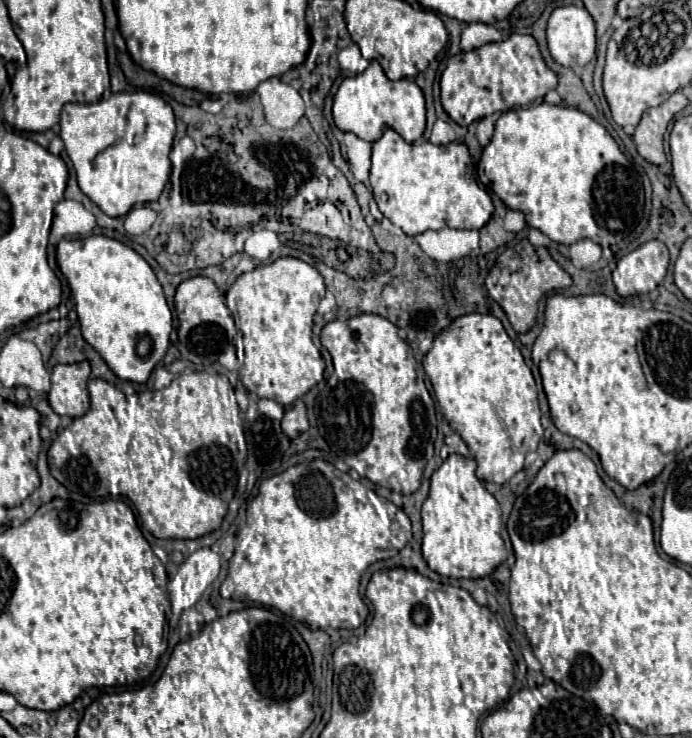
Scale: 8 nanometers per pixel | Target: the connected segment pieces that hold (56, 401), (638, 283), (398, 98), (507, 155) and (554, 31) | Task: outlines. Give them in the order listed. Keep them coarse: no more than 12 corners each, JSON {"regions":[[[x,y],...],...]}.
{"regions":[[[83,363],[53,367],[49,405],[75,419],[89,409]],[[653,239],[617,261],[621,297],[645,295],[665,277],[669,251]],[[379,61],[345,79],[333,99],[341,131],[369,143],[393,129],[425,131],[415,81],[389,81]],[[573,107],[507,111],[478,180],[551,241],[605,251],[643,215]],[[557,7],[547,47],[563,67],[595,57],[587,9]]]}

